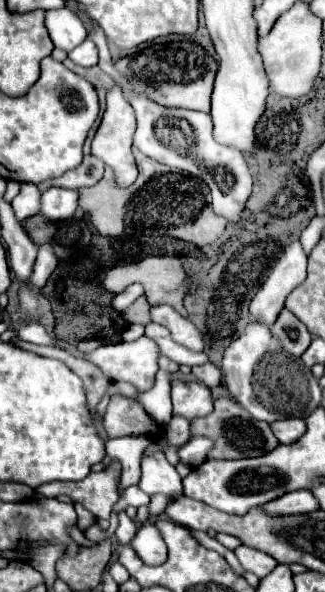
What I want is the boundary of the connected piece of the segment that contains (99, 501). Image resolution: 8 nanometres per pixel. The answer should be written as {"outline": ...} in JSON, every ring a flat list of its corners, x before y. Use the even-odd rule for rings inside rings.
{"outline":[[111,460,111,464,103,472,91,472,81,482,51,482,51,484,39,486,37,492,41,492,47,498,69,496,73,502,83,504,95,518,109,518,115,502,119,500,119,492,117,492,117,480,119,480,119,476,121,476,121,464,119,464,119,460]]}

